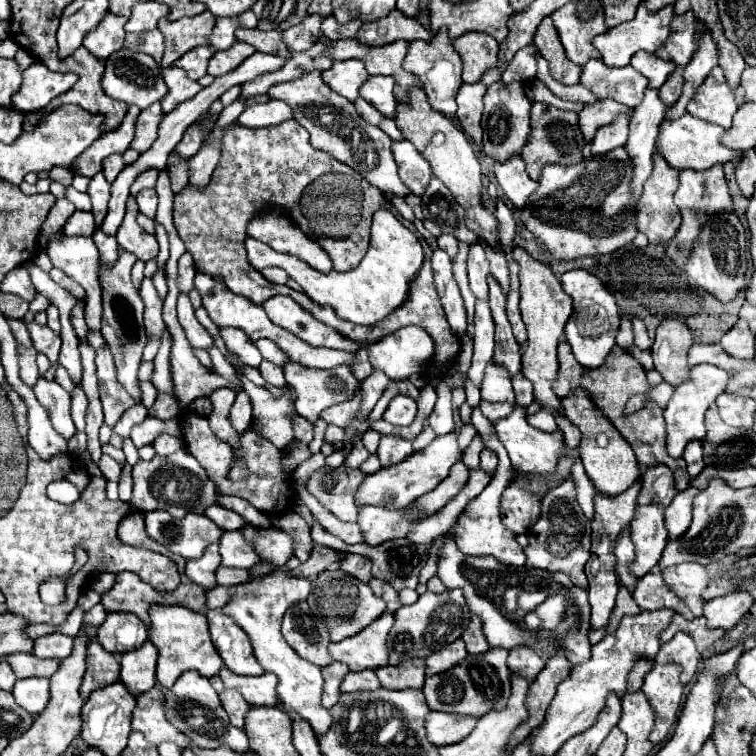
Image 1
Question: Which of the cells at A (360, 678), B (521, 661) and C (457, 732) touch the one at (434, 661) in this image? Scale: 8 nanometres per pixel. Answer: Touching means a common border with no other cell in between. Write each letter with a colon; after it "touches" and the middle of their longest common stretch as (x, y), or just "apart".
A: apart
B: apart
C: apart

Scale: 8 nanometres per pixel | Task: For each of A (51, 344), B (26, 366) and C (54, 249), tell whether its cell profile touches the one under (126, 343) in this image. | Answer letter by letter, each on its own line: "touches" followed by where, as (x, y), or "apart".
A: apart
B: apart
C: touches (101, 297)

